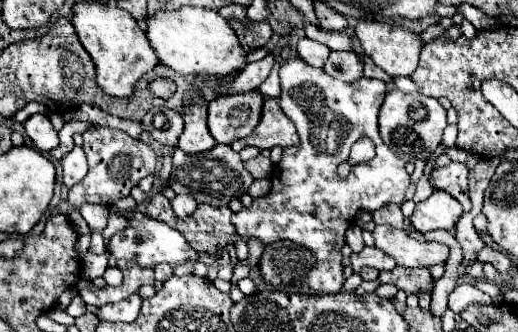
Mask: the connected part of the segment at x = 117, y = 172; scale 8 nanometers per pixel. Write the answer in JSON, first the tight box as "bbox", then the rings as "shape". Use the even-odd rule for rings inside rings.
{"bbox":[68,127,156,207],"shape":[[[90,127],[84,131],[84,151],[88,157],[90,171],[88,175],[70,189],[68,201],[74,207],[80,207],[82,203],[114,203],[122,197],[130,195],[130,189],[140,183],[142,177],[154,173],[156,167],[156,153],[150,145],[130,139],[130,135],[116,131],[116,129],[106,129],[106,127]]]}

